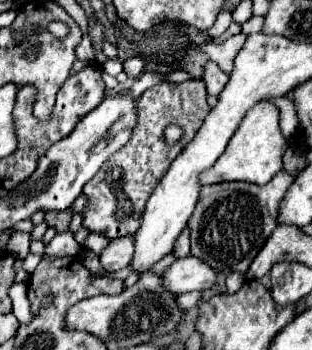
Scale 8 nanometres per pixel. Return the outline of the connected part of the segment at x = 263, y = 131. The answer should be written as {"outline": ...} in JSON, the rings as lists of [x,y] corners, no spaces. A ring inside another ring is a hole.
{"outline":[[[261,100],[255,104],[237,126],[235,134],[231,136],[225,152],[207,172],[199,174],[199,184],[215,184],[215,182],[229,182],[229,180],[243,180],[253,184],[269,182],[281,168],[283,168],[283,152],[287,150],[287,140],[279,130],[279,108]]]}

